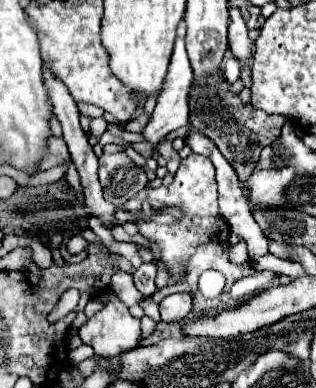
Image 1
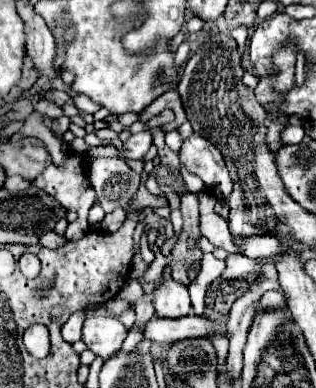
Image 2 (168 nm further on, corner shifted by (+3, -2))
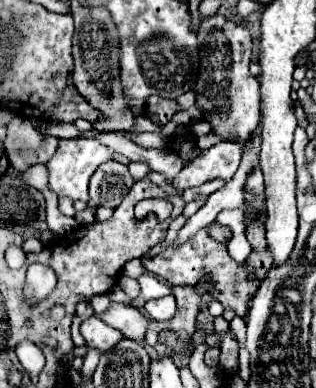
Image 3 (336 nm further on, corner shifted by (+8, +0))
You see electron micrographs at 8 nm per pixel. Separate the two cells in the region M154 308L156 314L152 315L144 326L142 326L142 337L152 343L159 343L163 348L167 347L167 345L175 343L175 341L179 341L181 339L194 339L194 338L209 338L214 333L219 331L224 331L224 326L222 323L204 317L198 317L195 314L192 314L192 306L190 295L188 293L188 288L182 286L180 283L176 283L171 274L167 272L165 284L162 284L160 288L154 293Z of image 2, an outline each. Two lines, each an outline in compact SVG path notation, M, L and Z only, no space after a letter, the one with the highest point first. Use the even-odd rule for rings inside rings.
M167 272L165 284L154 293L154 308L158 317L179 318L192 314L188 288L176 283Z
M154 314L142 326L142 337L165 348L181 339L209 338L219 331L224 331L222 323L195 314L179 318Z

